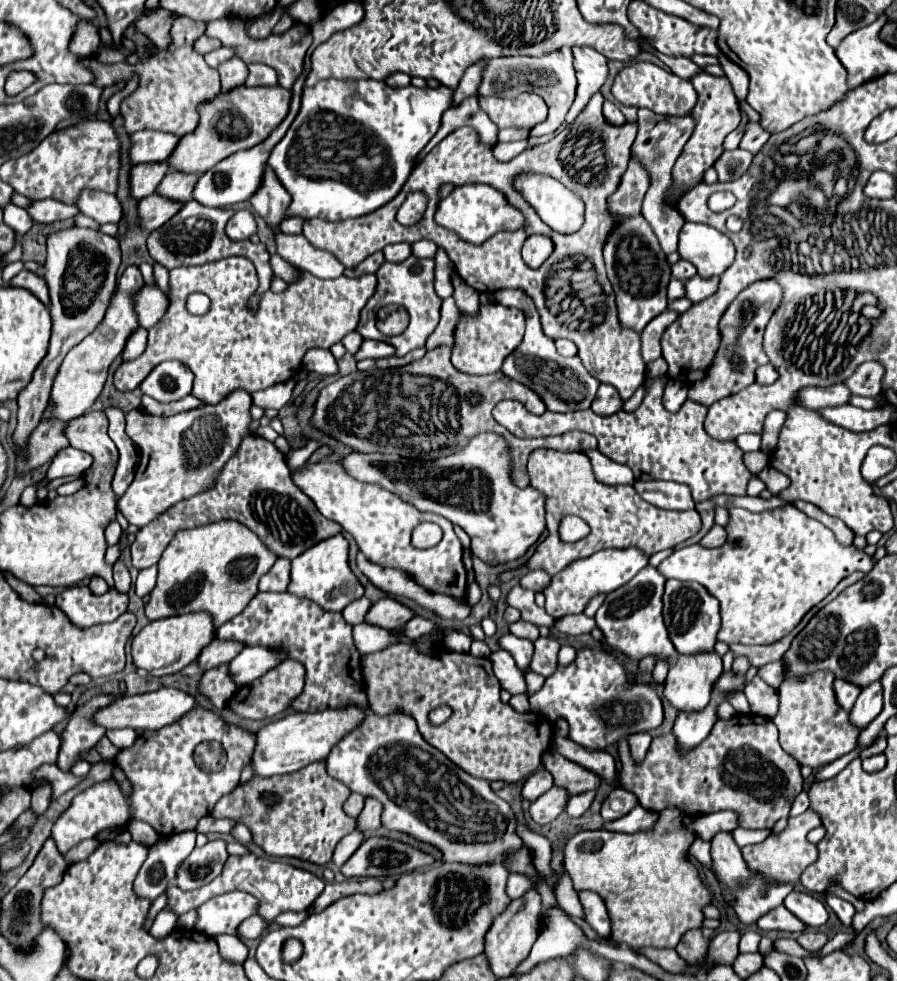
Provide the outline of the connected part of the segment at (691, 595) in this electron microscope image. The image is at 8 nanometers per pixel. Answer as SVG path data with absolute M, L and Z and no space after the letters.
M667 580L663 594L663 620L669 630L669 638L679 654L701 654L713 652L719 632L719 600L711 596L697 582Z

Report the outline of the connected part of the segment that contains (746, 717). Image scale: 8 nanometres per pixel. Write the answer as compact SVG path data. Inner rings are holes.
M735 714L729 720L717 720L709 736L703 740L703 744L693 748L687 756L677 756L673 734L653 738L651 748L641 764L633 762L625 740L619 742L619 756L623 762L623 768L621 768L623 788L633 792L639 798L641 806L651 812L661 812L665 808L679 808L683 816L693 818L697 814L733 810L739 816L741 828L759 830L759 828L773 828L779 818L789 816L793 798L799 792L803 792L801 768L787 752L783 752L779 744L777 728L773 726L771 720L755 714Z

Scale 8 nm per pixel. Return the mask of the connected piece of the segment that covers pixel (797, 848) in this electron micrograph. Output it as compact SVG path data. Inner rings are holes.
M807 810L807 812L803 812L801 816L797 816L797 818L789 818L787 830L781 832L779 836L773 836L773 834L771 834L767 840L763 840L763 842L759 842L759 844L741 848L743 858L747 860L749 868L753 868L753 870L757 870L757 872L763 872L767 878L773 878L773 880L779 880L779 882L783 880L783 882L793 884L795 880L799 880L801 872L803 872L811 862L815 862L815 858L817 858L817 846L807 840L807 834L809 834L813 828L817 828L817 826L821 826L819 814Z

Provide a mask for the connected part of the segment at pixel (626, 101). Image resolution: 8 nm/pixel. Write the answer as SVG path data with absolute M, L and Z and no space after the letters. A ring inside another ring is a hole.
M635 62L633 66L619 70L619 74L615 76L611 92L613 92L615 100L621 102L623 106L649 108L649 110L663 114L663 116L687 116L697 100L697 92L689 84L689 80L681 80L673 72L667 72L651 62Z

